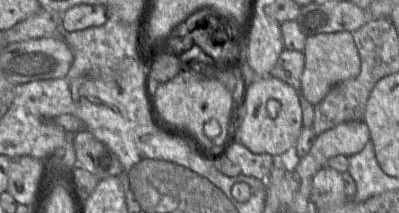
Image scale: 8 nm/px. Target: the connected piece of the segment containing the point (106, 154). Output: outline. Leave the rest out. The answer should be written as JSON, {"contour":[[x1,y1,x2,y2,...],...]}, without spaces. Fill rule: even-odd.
{"contour":[[87,129,74,134,74,149,77,166,88,170,99,180,121,174,122,166,117,155]]}

